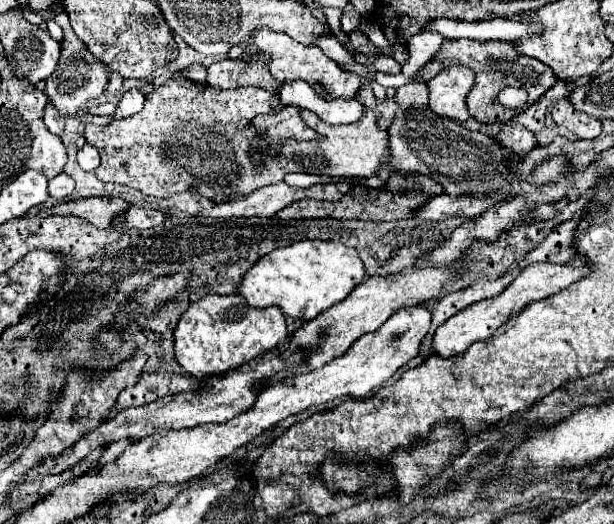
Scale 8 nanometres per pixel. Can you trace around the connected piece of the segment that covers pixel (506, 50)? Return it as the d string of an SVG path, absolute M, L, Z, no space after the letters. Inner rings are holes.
M444 39L440 51L436 53L436 57L426 63L426 67L414 77L416 81L428 81L432 79L436 73L442 71L444 67L444 59L450 59L454 63L466 65L474 71L474 87L466 97L468 103L468 113L478 121L478 123L506 123L510 121L514 115L518 115L520 111L524 111L526 107L534 105L556 81L558 77L554 75L554 71L544 65L542 61L536 61L532 57L520 55L512 41L474 41L474 39ZM504 87L520 87L526 89L528 93L528 101L522 109L508 109L504 105L500 105L498 101L498 93Z

